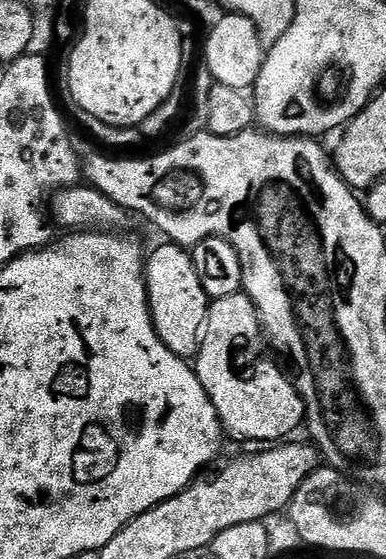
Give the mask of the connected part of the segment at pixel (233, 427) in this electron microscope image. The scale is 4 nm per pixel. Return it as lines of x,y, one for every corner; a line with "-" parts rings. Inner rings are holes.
244,292
215,298
211,301
209,310
206,311
206,329
202,331
202,345
198,348
196,361
193,363
194,371
198,374
200,384
204,392
208,392
208,400
218,413
218,419
222,422
222,428
227,439
235,438
238,442
262,442
258,444
278,444
289,439
293,430
302,430
306,420
306,405
298,395
298,389
293,381
288,385
270,384
270,380
262,378
262,366
267,351
262,351
264,346
264,331
261,322
258,321
258,309
254,307
254,300
-
264,384
270,384
272,390
264,394
262,390
268,388

